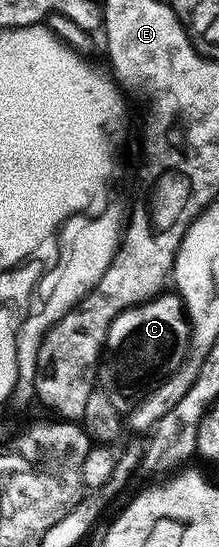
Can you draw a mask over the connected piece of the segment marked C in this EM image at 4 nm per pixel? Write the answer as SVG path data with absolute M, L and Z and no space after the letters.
M162 294L154 300L123 310L109 323L105 347L97 365L97 384L115 410L128 414L140 400L149 397L172 372L179 370L189 349L189 318L176 294Z

